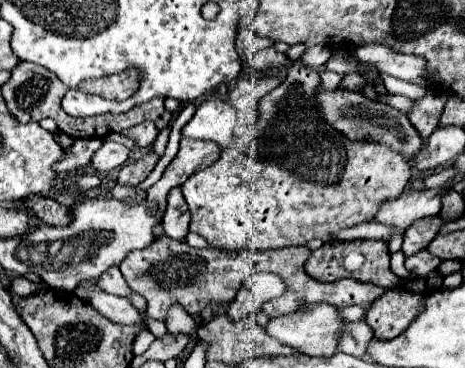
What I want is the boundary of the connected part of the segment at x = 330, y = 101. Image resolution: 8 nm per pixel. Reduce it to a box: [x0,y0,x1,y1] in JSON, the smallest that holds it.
[316,88,420,158]

